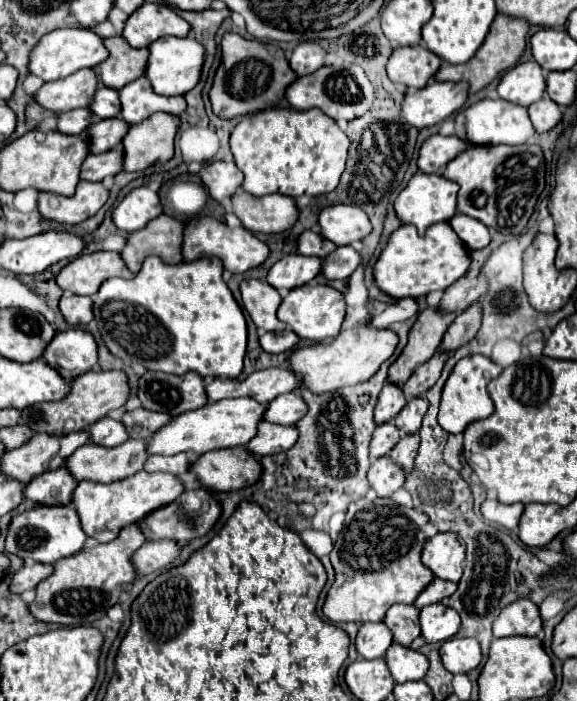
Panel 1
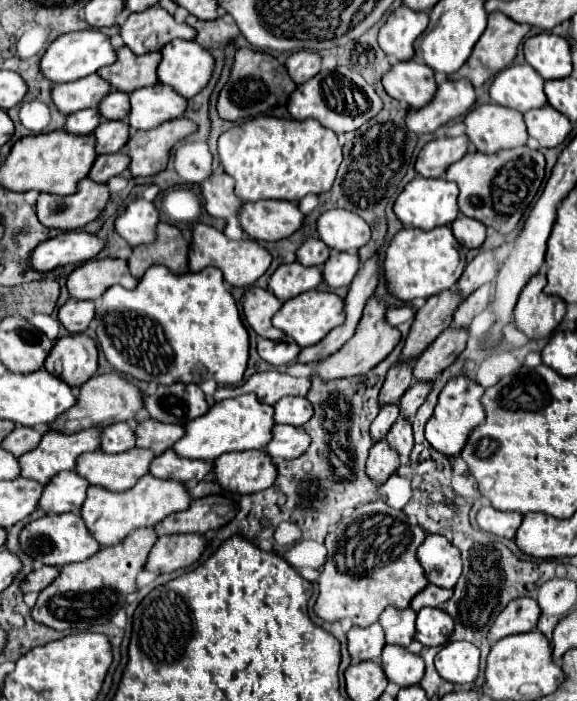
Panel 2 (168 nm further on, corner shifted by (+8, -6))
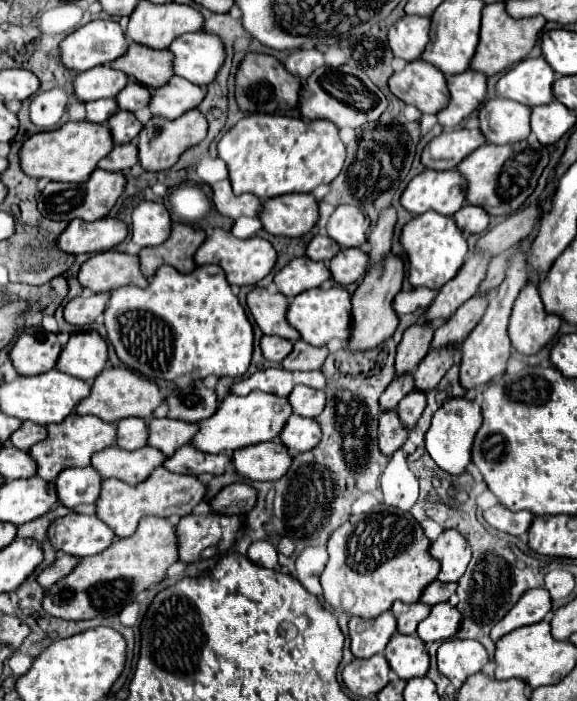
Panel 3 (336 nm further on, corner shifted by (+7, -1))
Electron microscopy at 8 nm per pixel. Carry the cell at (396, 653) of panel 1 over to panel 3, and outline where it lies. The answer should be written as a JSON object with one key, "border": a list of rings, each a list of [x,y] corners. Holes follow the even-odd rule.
{"border":[[[395,633],[389,639],[383,655],[389,661],[391,671],[395,671],[395,675],[403,681],[409,681],[413,677],[425,677],[429,669],[427,647],[417,635]]]}

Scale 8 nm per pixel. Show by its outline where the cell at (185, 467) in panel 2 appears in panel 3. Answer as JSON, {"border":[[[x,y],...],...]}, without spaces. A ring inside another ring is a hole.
{"border":[[[183,445],[171,457],[165,459],[163,467],[169,469],[171,473],[187,473],[187,475],[211,473],[211,475],[221,475],[229,463],[231,463],[231,457],[225,455],[225,453],[209,455],[209,453],[201,453],[201,451],[193,449],[191,445]]]}

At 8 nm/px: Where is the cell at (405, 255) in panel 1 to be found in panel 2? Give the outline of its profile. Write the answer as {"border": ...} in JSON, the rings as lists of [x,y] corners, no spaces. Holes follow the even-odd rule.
{"border":[[[438,226],[432,230],[416,230],[402,228],[386,250],[384,260],[384,276],[388,282],[388,290],[404,300],[412,302],[414,298],[430,298],[444,290],[456,286],[466,266],[466,250],[452,236],[450,226]]]}

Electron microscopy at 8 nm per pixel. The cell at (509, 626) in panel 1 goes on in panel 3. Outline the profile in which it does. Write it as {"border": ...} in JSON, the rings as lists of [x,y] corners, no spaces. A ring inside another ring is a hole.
{"border":[[[529,589],[513,605],[513,609],[491,629],[491,639],[499,641],[503,635],[517,627],[533,625],[551,611],[551,597],[545,589]]]}

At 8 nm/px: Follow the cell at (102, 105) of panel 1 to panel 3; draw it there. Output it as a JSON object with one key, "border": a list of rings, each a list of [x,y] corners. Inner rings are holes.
{"border":[[[129,81],[129,83],[125,85],[125,89],[121,89],[121,93],[117,93],[115,101],[117,101],[119,109],[133,113],[133,111],[137,111],[137,109],[147,107],[147,103],[149,103],[149,93],[151,93],[151,91],[145,89],[143,85],[137,85],[137,83]]]}

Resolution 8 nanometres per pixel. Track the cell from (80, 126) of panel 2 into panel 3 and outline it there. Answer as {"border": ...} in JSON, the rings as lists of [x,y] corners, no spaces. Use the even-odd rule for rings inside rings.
{"border":[[[115,99],[105,101],[89,101],[87,103],[87,121],[91,123],[107,123],[107,119],[117,113]]]}

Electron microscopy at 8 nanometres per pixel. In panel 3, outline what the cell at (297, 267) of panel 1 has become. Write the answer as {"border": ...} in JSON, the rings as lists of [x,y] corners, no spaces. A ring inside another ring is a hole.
{"border":[[[297,257],[289,261],[277,275],[275,285],[277,291],[285,297],[295,297],[309,287],[319,287],[329,279],[329,269],[323,261],[311,261],[307,257]]]}

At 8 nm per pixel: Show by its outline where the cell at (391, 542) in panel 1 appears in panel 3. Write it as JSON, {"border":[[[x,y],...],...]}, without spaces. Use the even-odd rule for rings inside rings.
{"border":[[[379,503],[365,515],[351,515],[349,521],[343,523],[327,543],[329,561],[321,573],[325,603],[333,609],[345,611],[347,615],[373,619],[389,611],[397,599],[405,603],[419,601],[423,589],[431,581],[433,583],[423,593],[423,603],[437,605],[449,601],[457,585],[437,581],[439,565],[427,553],[427,549],[429,539],[423,535],[421,525],[409,511]]]}

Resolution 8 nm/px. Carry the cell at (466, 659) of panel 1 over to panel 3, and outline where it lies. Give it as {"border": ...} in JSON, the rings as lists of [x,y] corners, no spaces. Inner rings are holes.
{"border":[[[447,639],[437,649],[439,671],[459,683],[463,683],[469,675],[479,673],[487,661],[489,657],[485,647],[473,639]]]}

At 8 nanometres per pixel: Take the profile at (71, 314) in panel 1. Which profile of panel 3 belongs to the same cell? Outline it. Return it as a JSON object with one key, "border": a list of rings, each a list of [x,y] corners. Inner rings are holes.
{"border":[[[95,293],[95,295],[89,295],[89,297],[79,295],[79,297],[71,299],[63,309],[65,321],[71,323],[71,325],[93,323],[105,311],[107,299],[109,299],[109,293]]]}

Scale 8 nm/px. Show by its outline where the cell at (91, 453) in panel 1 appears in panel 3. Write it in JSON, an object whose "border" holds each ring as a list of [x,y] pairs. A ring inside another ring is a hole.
{"border":[[[117,445],[97,451],[91,459],[93,469],[105,479],[115,477],[123,483],[137,485],[149,477],[153,469],[157,469],[165,461],[165,455],[155,447],[141,447],[137,451],[123,451]]]}

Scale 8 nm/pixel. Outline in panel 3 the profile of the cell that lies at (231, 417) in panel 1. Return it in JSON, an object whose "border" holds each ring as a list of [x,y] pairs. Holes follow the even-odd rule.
{"border":[[[251,391],[245,397],[229,393],[219,403],[217,413],[199,423],[199,433],[191,439],[191,445],[195,449],[201,449],[203,453],[221,453],[223,451],[223,453],[231,455],[237,449],[275,439],[281,433],[289,415],[291,415],[291,409],[289,409],[289,403],[285,397],[273,397],[273,395],[261,393],[261,391]]]}

